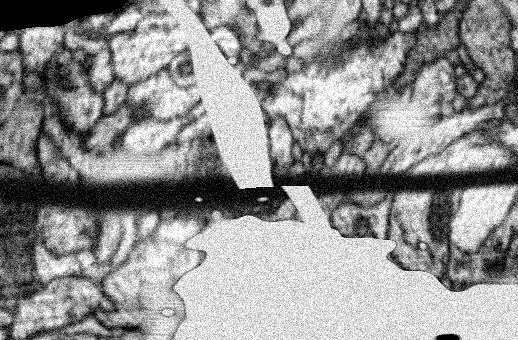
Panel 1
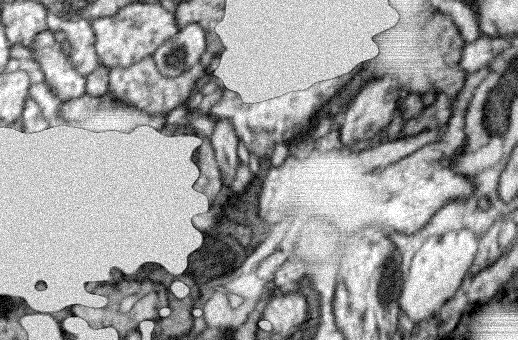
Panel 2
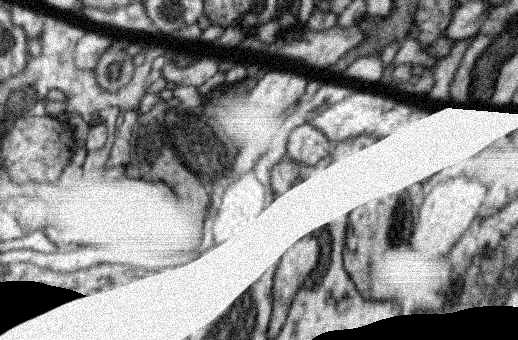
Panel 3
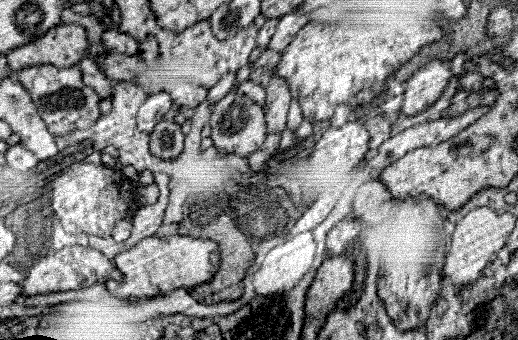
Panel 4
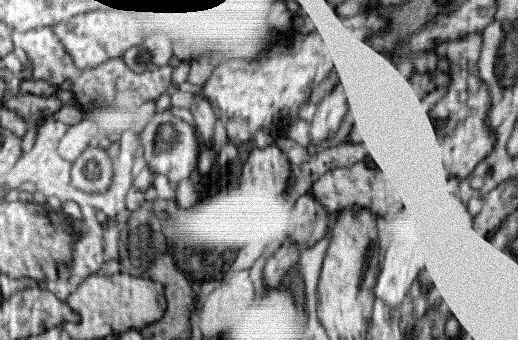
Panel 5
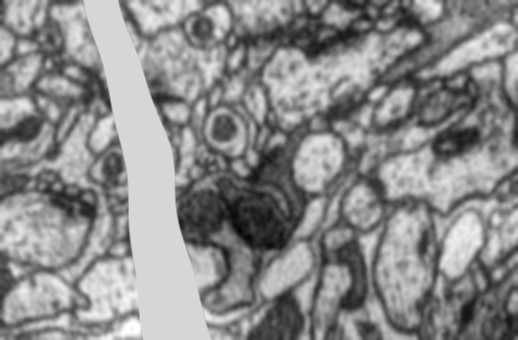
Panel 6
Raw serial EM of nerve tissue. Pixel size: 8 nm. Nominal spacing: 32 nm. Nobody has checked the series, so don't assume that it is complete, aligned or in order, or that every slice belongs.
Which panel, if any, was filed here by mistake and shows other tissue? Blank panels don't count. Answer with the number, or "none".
none

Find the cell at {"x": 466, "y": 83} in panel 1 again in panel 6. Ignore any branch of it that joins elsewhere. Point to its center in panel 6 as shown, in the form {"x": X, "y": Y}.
{"x": 458, "y": 84}

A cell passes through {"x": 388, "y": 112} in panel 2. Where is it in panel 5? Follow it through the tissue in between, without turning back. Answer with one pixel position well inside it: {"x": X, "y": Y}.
{"x": 330, "y": 114}

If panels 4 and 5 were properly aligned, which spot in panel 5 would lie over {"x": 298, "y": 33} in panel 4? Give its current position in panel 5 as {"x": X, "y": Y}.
{"x": 213, "y": 72}

